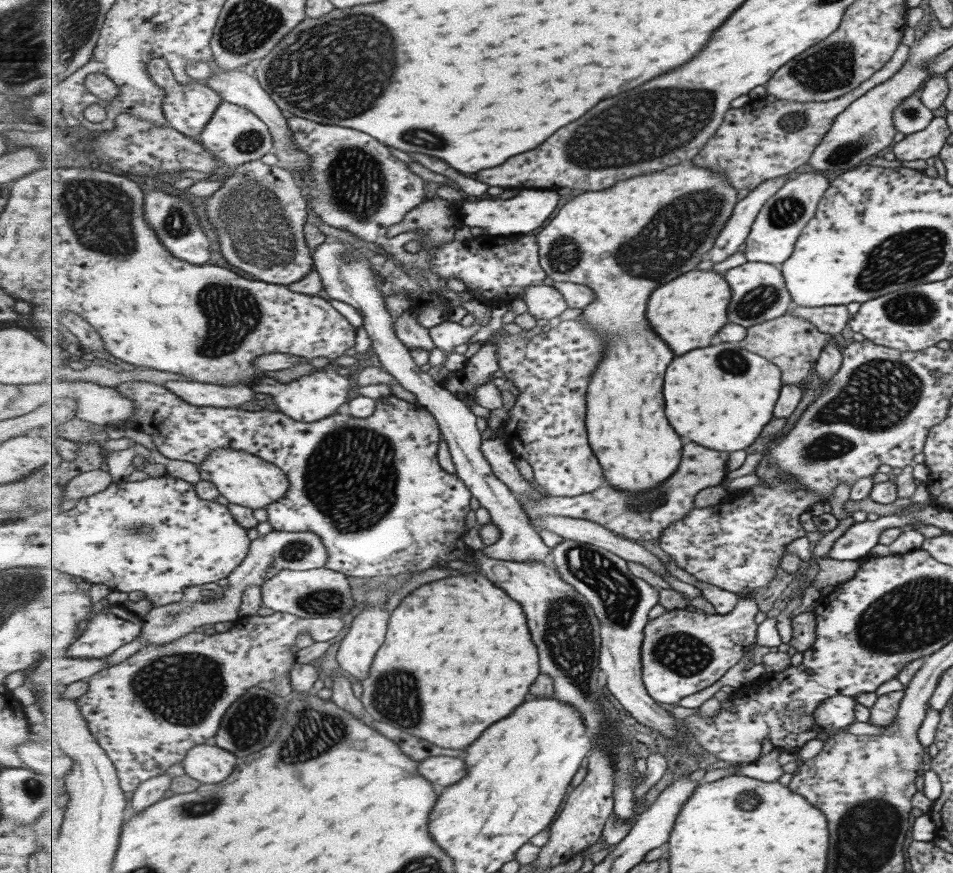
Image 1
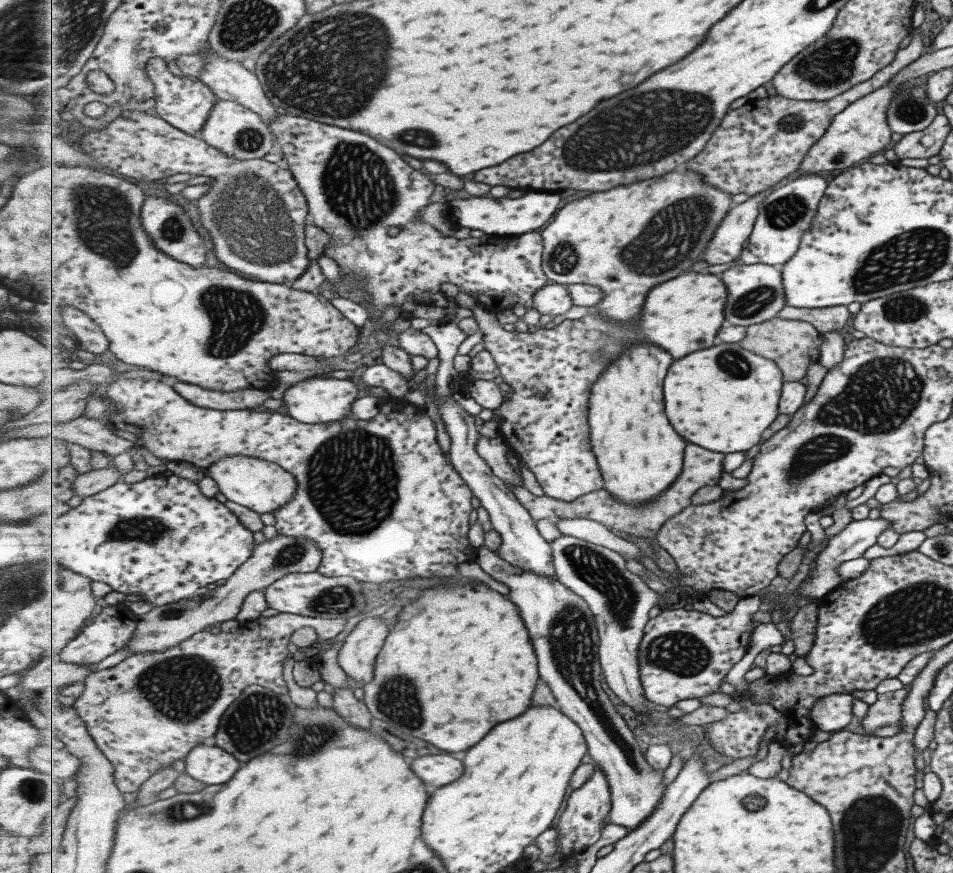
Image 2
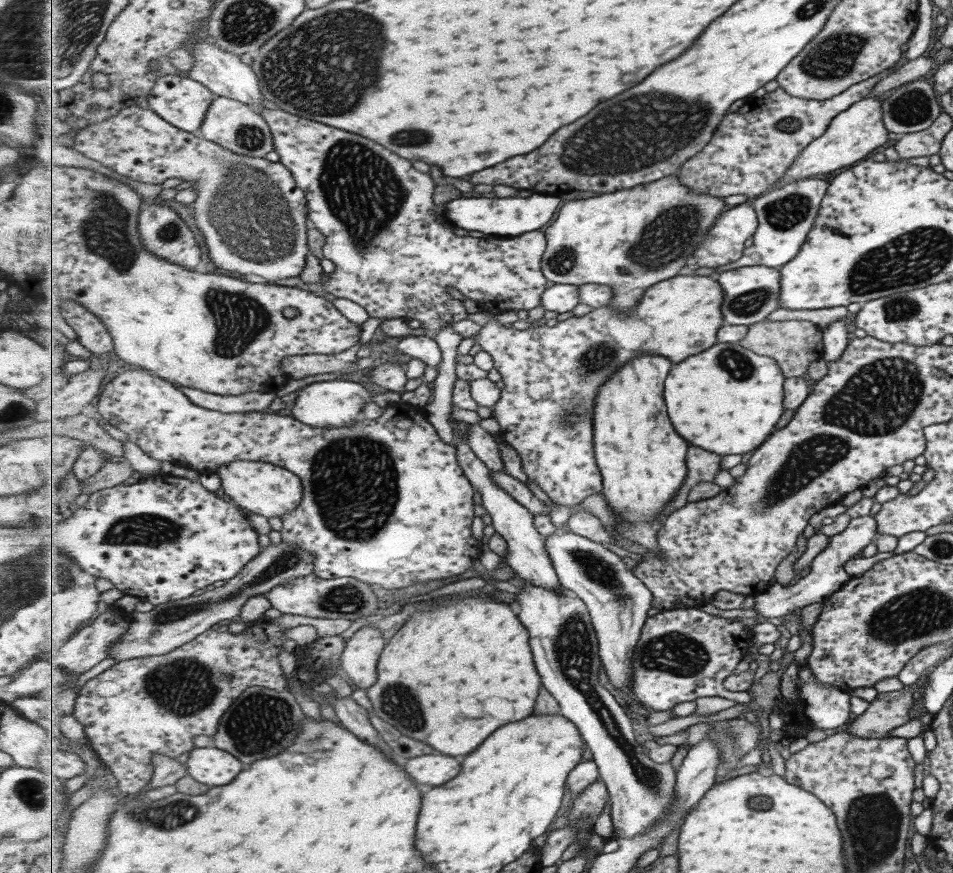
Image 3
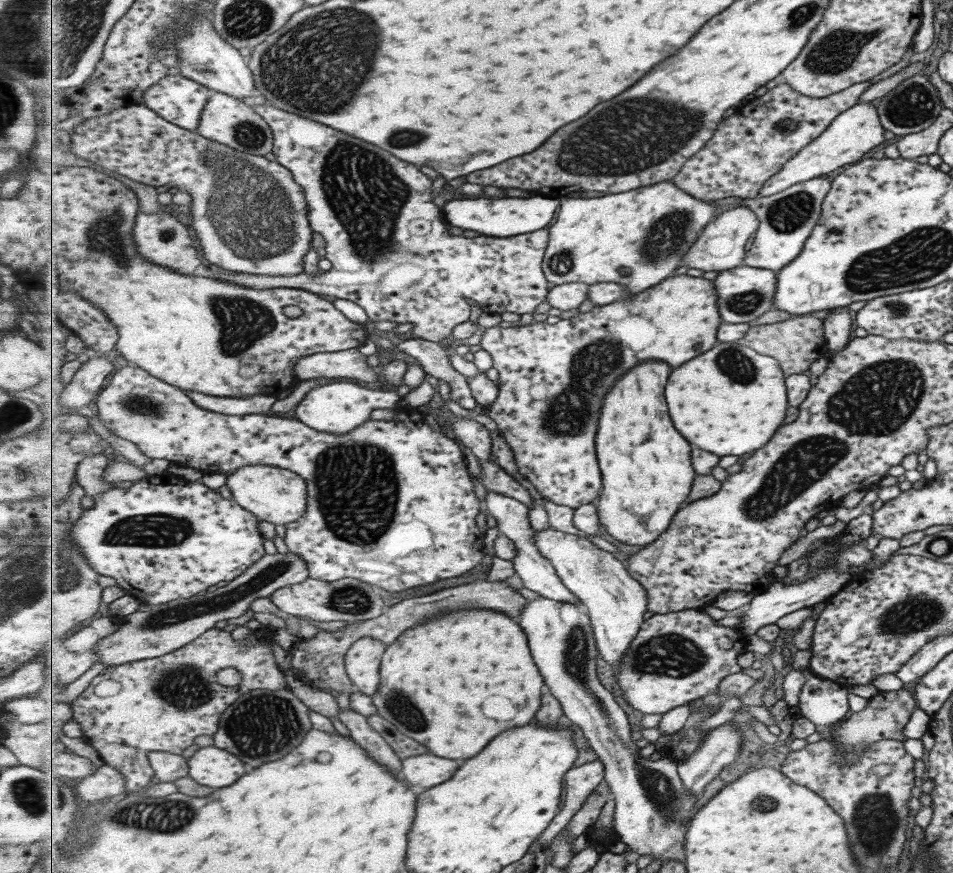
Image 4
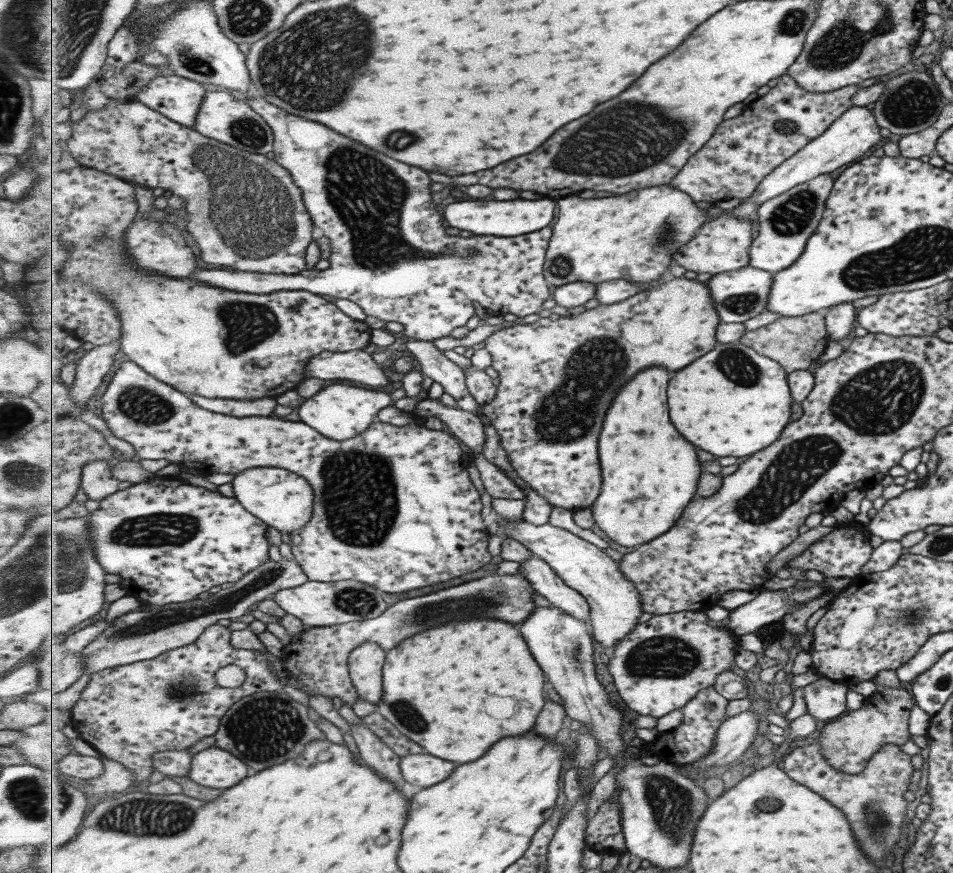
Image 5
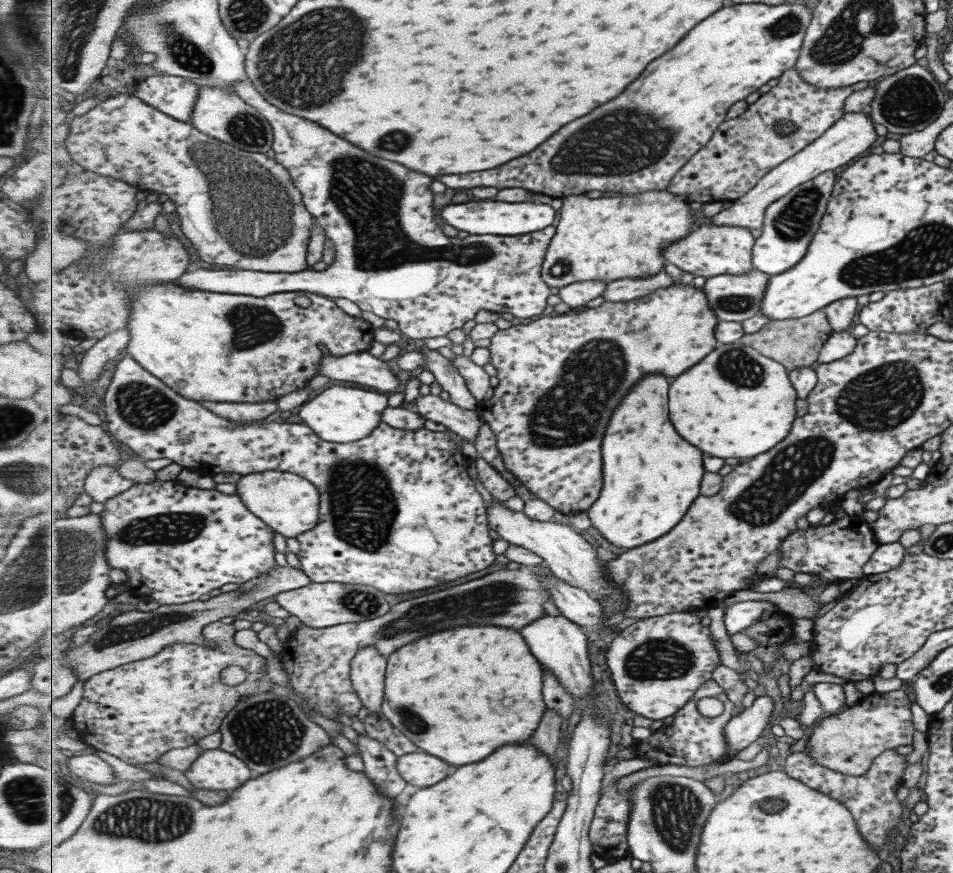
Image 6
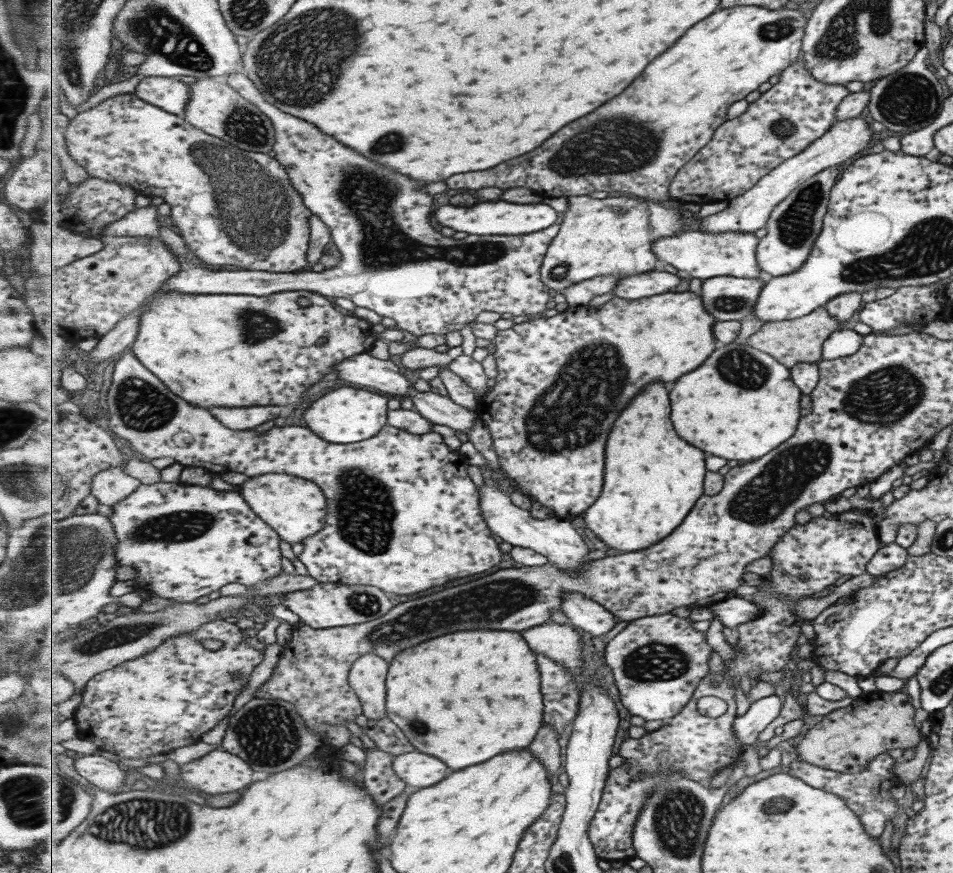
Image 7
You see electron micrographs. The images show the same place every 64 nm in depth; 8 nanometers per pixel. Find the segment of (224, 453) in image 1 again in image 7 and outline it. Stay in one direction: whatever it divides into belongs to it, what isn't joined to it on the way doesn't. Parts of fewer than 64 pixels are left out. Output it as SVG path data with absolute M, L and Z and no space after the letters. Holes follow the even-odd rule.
M269 473L249 477L238 489L252 505L252 509L289 544L303 544L324 530L328 518L328 500L324 489L312 480L285 473Z

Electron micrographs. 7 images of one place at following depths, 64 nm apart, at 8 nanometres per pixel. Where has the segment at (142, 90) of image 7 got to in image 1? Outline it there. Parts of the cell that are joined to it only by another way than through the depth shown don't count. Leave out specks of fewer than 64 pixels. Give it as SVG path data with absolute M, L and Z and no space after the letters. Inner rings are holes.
M155 58L149 63L149 72L153 80L161 85L166 92L164 98L164 113L170 126L183 132L187 137L201 136L205 127L212 122L213 115L222 105L224 98L220 92L211 88L205 81L190 82L189 84L181 84L173 74L172 69L167 66L167 62L163 58Z

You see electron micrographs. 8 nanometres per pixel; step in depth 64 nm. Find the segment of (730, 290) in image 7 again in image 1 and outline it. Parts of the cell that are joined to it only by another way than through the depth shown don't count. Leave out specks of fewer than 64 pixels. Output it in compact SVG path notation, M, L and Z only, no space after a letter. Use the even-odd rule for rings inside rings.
M746 262L723 274L733 289L729 320L747 328L779 318L793 305L792 294L786 286L781 266L766 262Z

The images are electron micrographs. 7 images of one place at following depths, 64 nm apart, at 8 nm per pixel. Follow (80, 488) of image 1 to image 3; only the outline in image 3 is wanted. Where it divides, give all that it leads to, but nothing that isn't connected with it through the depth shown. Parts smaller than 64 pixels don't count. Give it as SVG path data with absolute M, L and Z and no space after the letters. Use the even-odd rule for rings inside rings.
M126 460L119 463L107 462L105 466L82 483L82 489L85 495L92 495L94 492L99 492L104 488L111 488L115 485L122 485L130 481L142 478L136 470Z

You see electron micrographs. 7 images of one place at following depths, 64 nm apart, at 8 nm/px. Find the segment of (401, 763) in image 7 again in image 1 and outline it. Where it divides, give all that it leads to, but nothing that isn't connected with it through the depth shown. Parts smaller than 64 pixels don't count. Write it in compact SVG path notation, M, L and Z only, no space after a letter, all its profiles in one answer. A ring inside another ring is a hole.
M433 756L419 762L421 776L439 790L461 782L469 772L467 763L462 758Z

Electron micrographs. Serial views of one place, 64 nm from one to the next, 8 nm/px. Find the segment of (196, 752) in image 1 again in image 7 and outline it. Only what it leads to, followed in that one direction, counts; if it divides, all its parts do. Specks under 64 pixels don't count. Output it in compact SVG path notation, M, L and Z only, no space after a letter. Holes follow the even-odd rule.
M223 748L180 768L182 782L208 795L243 791L255 774L247 761Z

